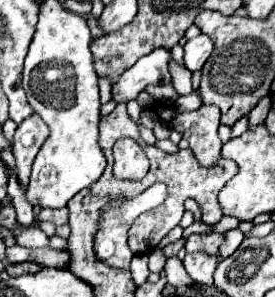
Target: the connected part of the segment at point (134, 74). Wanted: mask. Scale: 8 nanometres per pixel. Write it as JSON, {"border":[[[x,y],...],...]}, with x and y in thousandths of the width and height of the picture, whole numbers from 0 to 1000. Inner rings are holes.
{"border":[[[564,165],[556,178],[513,192],[476,232],[462,232],[404,293],[404,333],[418,347],[469,347],[535,286],[600,286],[622,273],[615,253],[615,192],[607,165]]]}

